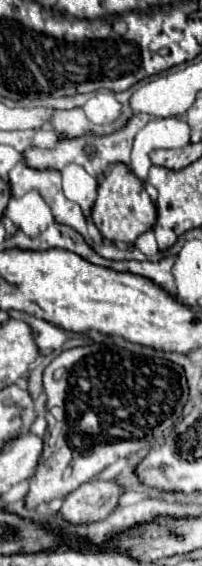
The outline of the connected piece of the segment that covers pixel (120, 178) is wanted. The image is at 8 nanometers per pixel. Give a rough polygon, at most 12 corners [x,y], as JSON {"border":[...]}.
{"border":[[125,164],[101,180],[91,218],[103,238],[135,244],[155,206]]}

